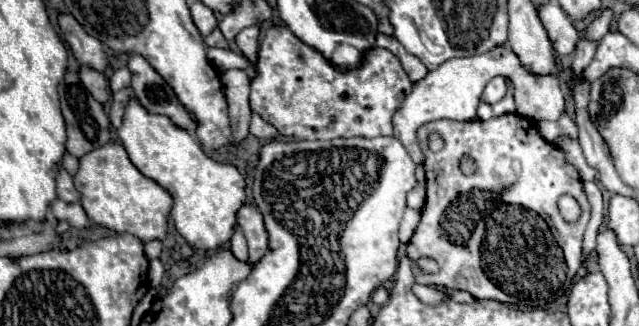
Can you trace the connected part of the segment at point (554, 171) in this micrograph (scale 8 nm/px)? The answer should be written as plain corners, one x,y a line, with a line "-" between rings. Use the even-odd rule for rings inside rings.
503,114
487,122
435,120
419,126
417,138
425,154
427,202
421,222
407,244
407,256
433,258
439,264
439,272
425,274
423,270
415,270
415,282
427,286
439,284
451,290
467,290
477,300
499,300
505,304
517,304
519,308
543,308
543,302
553,302
563,296
581,266
581,242
591,216
591,206
583,192
581,176
577,168
567,162
565,152
559,146
549,144
539,134
535,120
519,114
-
431,130
439,132
445,140
445,148
441,152
431,152
427,148
427,134
-
463,156
471,156
475,160
473,174
461,172
-
485,186
489,186
489,190
491,186
497,186
499,190
495,192
499,192
499,200
485,202
-
563,194
583,200
583,216
577,224
567,224
557,210
557,200
-
499,204
517,204
537,212
553,236
553,246
547,238
549,248
537,248
533,256
531,250
525,250
525,256
505,256
499,258
497,264
485,264
481,256
485,222

